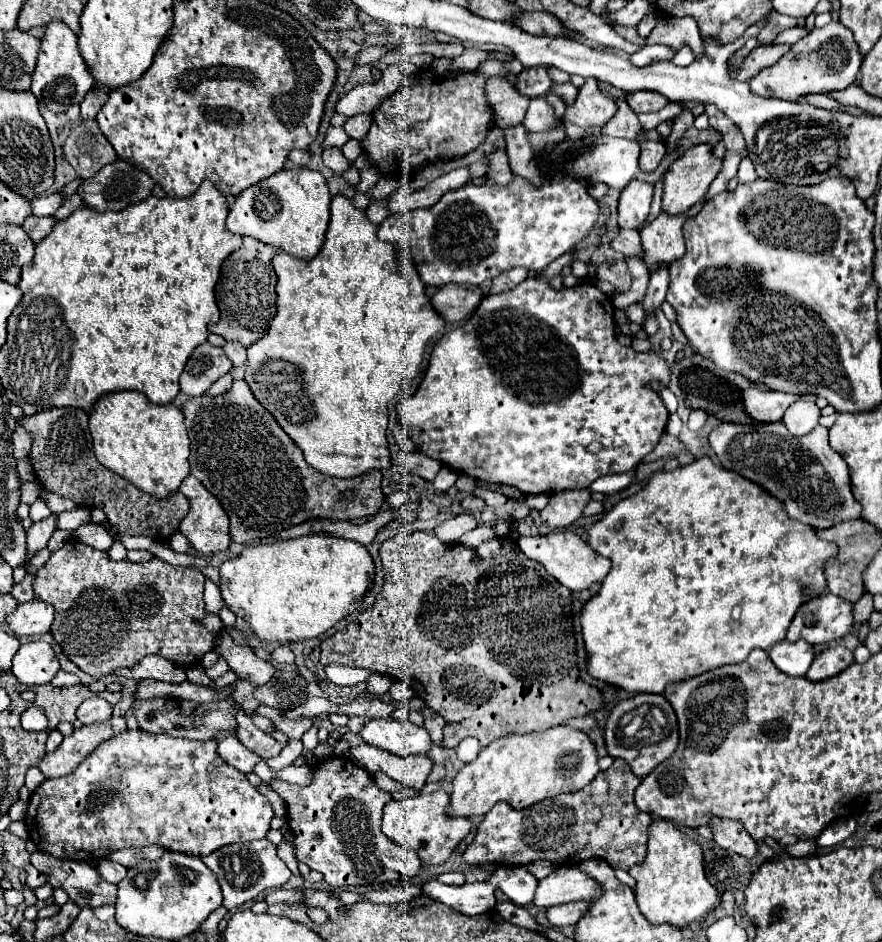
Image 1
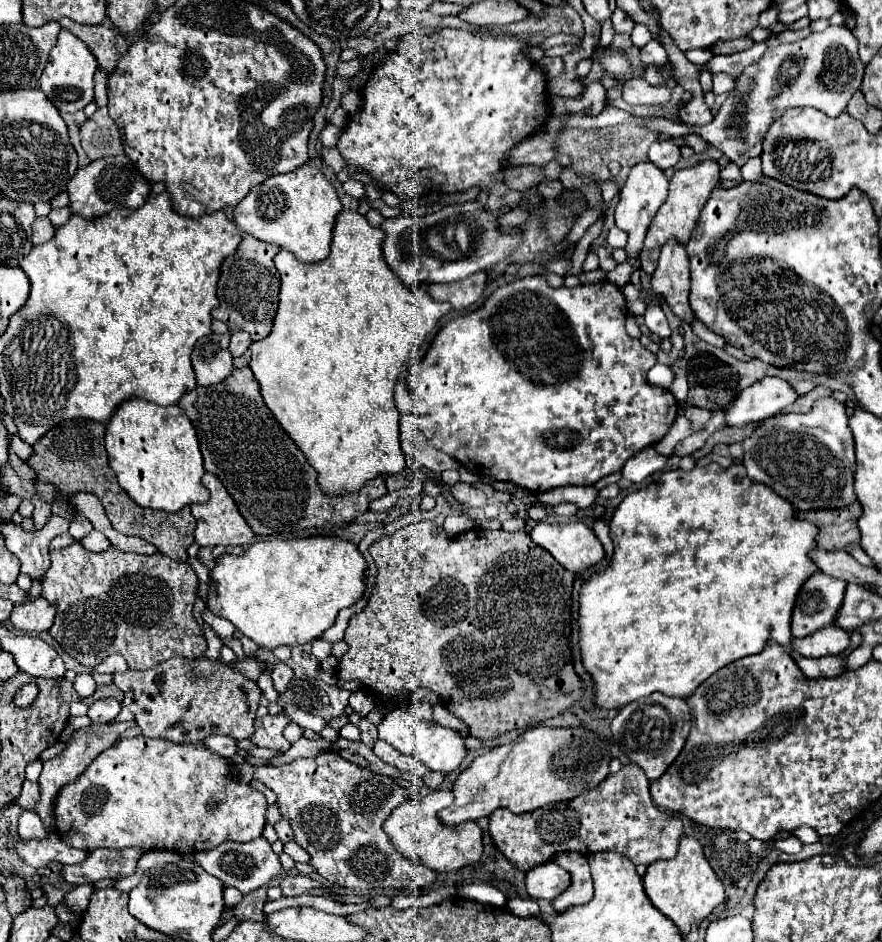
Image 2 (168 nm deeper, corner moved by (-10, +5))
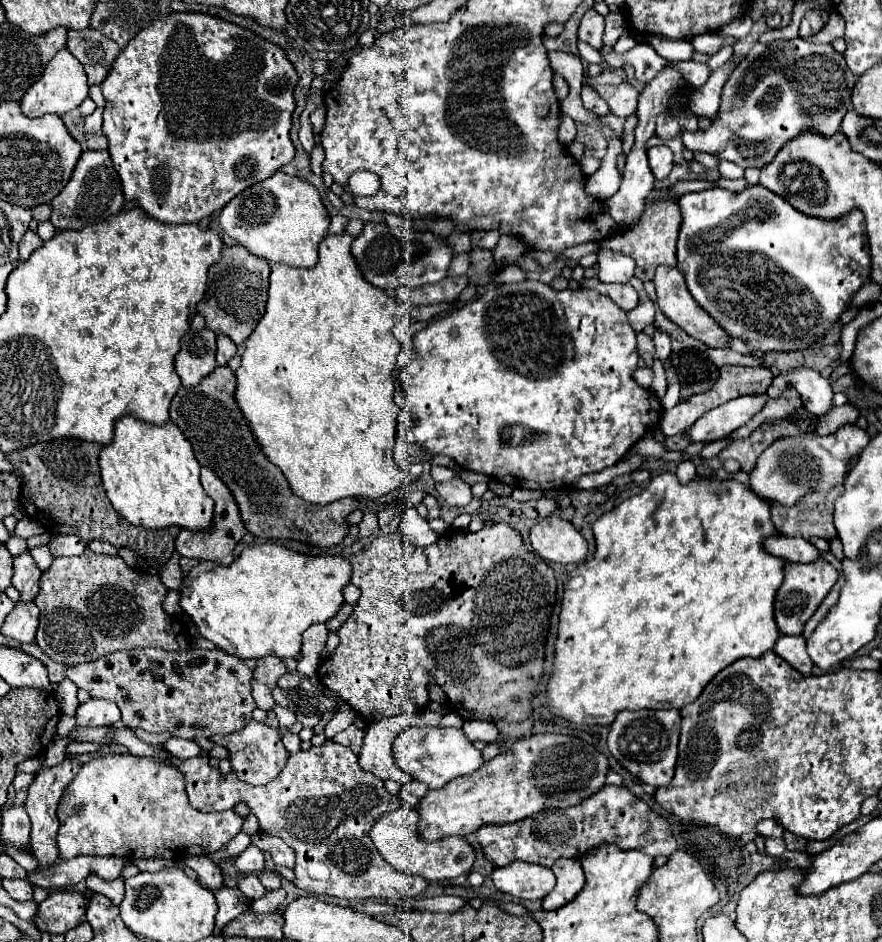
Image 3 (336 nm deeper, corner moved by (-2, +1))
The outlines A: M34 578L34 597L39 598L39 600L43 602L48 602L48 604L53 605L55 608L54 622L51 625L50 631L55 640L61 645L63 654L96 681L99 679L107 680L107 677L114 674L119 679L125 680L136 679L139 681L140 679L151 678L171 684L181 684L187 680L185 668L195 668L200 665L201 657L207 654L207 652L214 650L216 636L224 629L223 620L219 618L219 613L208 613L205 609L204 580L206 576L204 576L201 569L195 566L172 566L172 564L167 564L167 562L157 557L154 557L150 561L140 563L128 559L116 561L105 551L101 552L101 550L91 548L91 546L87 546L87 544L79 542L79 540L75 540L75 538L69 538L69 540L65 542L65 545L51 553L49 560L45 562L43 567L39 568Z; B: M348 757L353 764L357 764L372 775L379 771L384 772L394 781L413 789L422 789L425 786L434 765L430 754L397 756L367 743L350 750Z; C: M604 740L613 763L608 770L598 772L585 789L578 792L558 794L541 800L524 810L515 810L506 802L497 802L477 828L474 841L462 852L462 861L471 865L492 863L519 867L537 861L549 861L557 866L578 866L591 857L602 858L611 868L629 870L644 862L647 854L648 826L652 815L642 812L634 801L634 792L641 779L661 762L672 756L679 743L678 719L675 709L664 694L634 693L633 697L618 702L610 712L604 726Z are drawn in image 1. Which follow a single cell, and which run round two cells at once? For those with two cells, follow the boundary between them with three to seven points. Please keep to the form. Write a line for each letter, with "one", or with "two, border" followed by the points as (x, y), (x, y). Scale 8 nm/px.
A: two, border (184, 668), (158, 654), (149, 654), (145, 655), (132, 667), (122, 667), (114, 673)
B: one
C: two, border (614, 759), (617, 757), (621, 758), (634, 773), (642, 778)

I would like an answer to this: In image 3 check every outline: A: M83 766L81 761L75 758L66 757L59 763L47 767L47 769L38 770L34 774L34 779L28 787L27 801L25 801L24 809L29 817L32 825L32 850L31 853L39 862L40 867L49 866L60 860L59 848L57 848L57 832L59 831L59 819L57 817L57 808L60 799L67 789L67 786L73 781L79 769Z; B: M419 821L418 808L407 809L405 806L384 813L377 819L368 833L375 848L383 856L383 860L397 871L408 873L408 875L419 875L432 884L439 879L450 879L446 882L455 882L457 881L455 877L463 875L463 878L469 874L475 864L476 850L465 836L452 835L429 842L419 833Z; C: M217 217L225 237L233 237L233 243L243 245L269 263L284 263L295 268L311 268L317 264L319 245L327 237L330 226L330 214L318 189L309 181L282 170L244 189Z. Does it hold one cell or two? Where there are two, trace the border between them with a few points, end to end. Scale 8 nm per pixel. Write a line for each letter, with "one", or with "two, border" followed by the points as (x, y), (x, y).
A: one
B: one
C: one

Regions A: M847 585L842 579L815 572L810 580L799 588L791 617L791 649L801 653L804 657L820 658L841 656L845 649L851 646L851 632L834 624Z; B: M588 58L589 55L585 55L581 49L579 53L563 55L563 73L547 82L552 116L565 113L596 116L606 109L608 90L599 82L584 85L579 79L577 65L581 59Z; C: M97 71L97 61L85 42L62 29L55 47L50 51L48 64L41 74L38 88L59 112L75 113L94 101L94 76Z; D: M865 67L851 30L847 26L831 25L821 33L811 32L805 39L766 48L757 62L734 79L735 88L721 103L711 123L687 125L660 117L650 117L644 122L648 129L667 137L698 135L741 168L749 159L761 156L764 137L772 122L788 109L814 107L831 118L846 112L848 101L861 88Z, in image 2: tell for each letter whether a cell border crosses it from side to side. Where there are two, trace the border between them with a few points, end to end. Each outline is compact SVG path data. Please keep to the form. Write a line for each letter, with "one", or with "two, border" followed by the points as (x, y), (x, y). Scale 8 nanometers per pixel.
A: two, border (833, 624), (821, 627), (810, 635), (792, 638)
B: two, border (586, 85), (582, 92), (575, 97), (561, 97), (550, 94)
C: one
D: one

